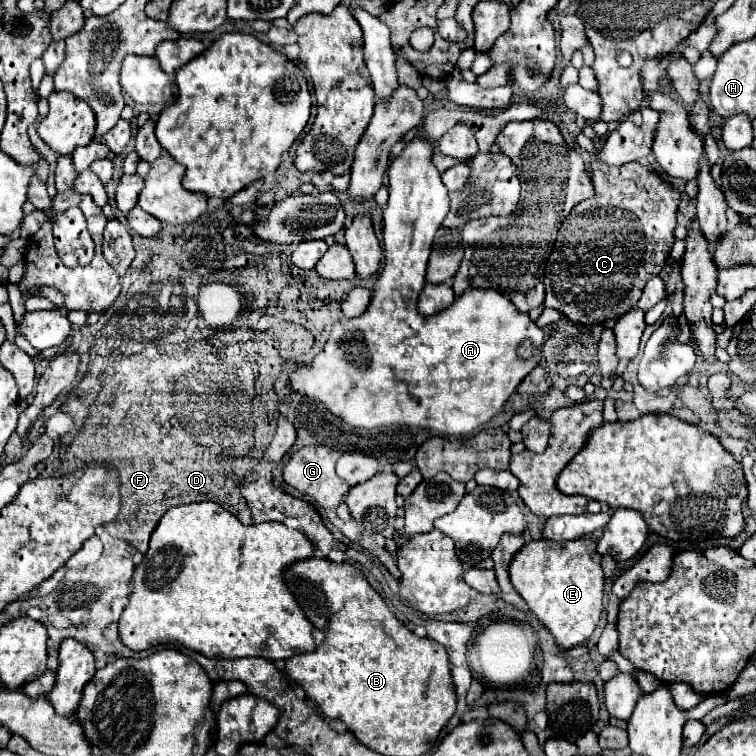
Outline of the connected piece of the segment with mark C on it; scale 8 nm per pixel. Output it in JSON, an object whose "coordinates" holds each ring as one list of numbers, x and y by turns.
{"coordinates":[[599,161,591,163,591,181,595,195,581,201,561,221,555,231,549,231,549,259,545,259,545,307,561,311,573,323,603,323,631,311,641,299,645,283,663,271,671,247,675,243,673,229,681,193,639,163,623,167,605,167]]}

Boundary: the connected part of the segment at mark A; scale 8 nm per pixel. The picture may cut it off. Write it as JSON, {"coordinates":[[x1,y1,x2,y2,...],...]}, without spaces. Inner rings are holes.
{"coordinates":[[413,139,387,169,389,201,383,211,385,259,371,293,369,309,359,317,337,321,323,351,289,375,293,393,321,401,335,417,353,427,413,425,435,429,441,435,469,435,505,405,517,385,541,361,543,331,497,291,465,291,443,313,431,317,417,313,417,297,425,287,427,255,431,253,437,229,449,213,449,195,439,171,431,163,431,155,433,149,425,139]]}

